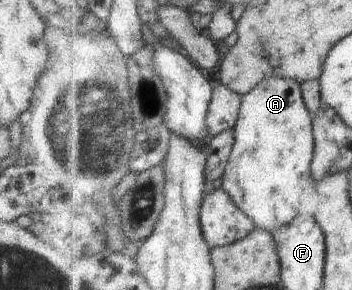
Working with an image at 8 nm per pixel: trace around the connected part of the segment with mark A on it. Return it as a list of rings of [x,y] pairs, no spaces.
[[[273,76],[243,95],[241,119],[234,128],[235,147],[222,187],[254,219],[257,228],[273,234],[297,219],[302,194],[313,174],[317,145],[313,117],[303,85],[296,79]]]

